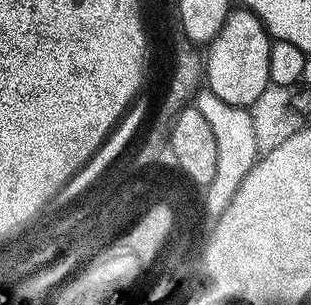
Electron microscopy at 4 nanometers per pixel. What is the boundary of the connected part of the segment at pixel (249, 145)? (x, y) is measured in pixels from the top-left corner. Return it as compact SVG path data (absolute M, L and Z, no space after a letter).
M208 88L197 91L196 105L200 116L204 116L204 120L208 122L208 128L212 128L212 136L216 140L216 174L204 189L204 210L207 215L210 213L211 216L217 216L227 208L242 180L258 161L260 145L256 139L251 113L247 109L224 104L224 100L220 100L220 96L216 96Z

